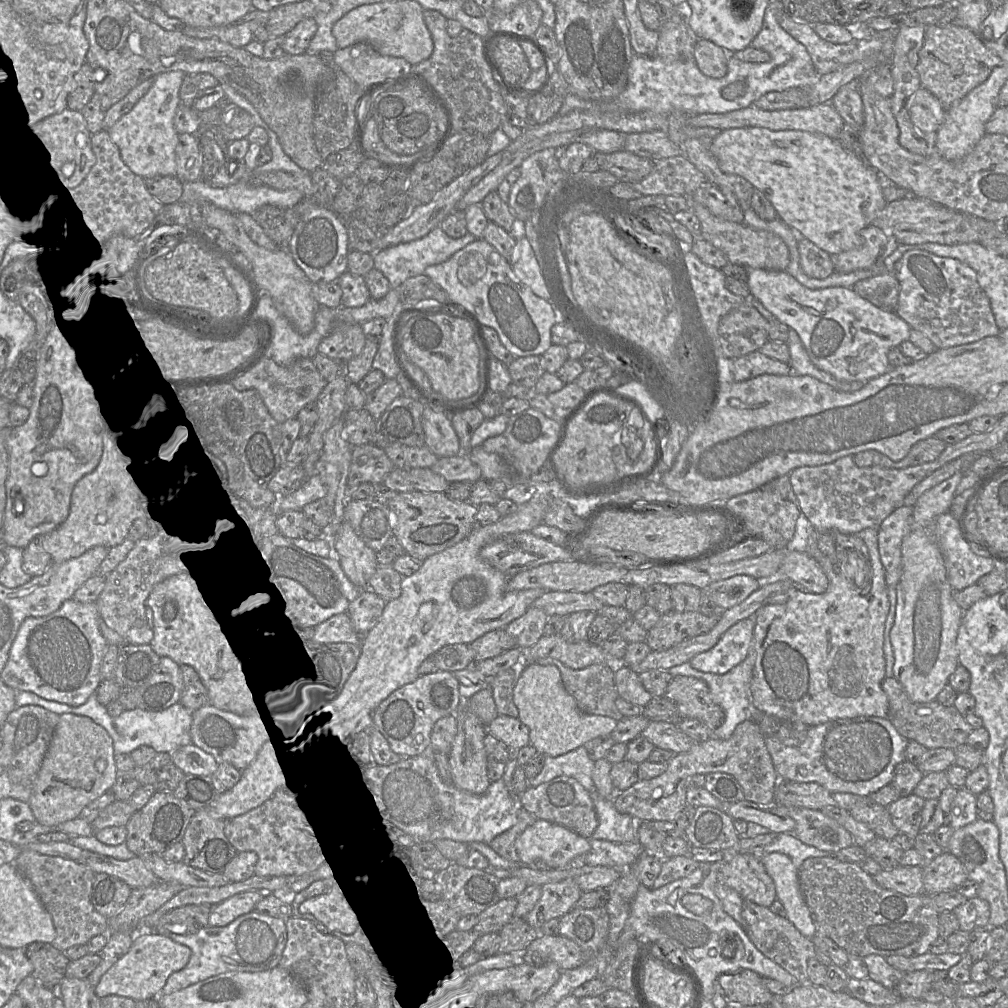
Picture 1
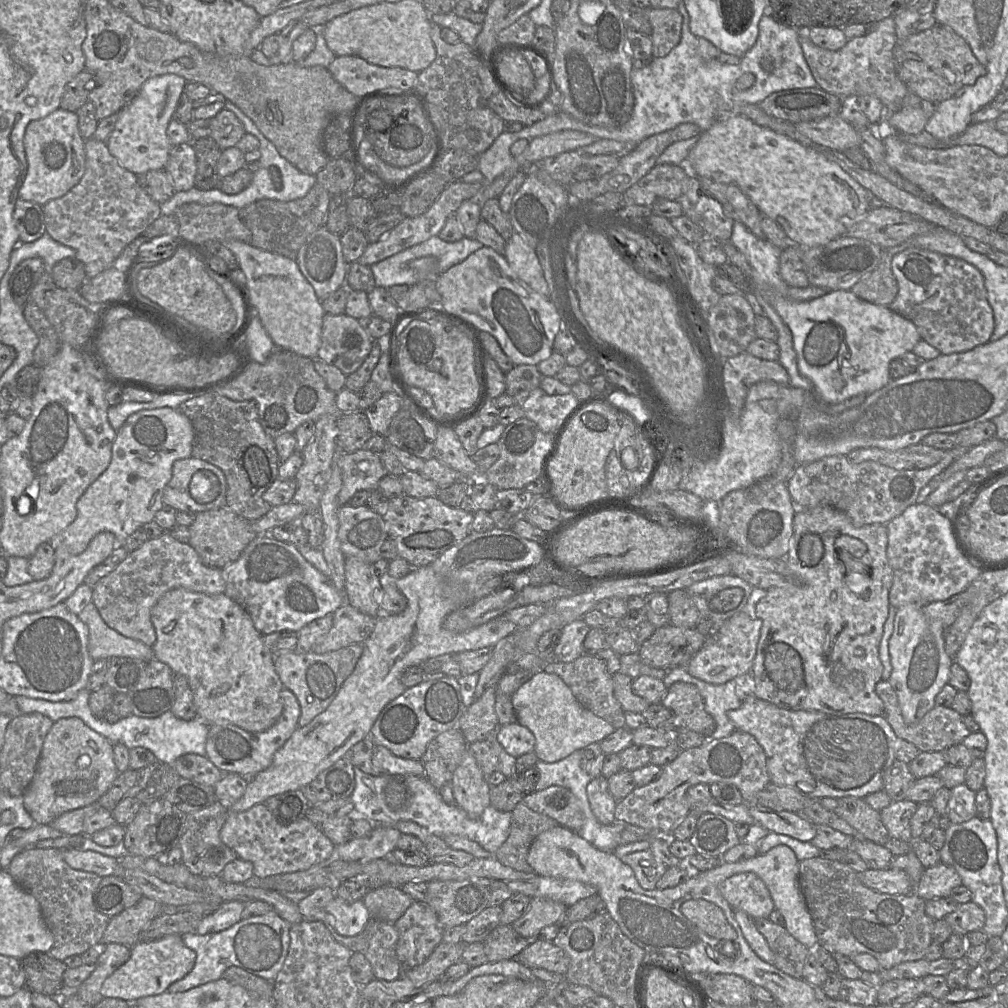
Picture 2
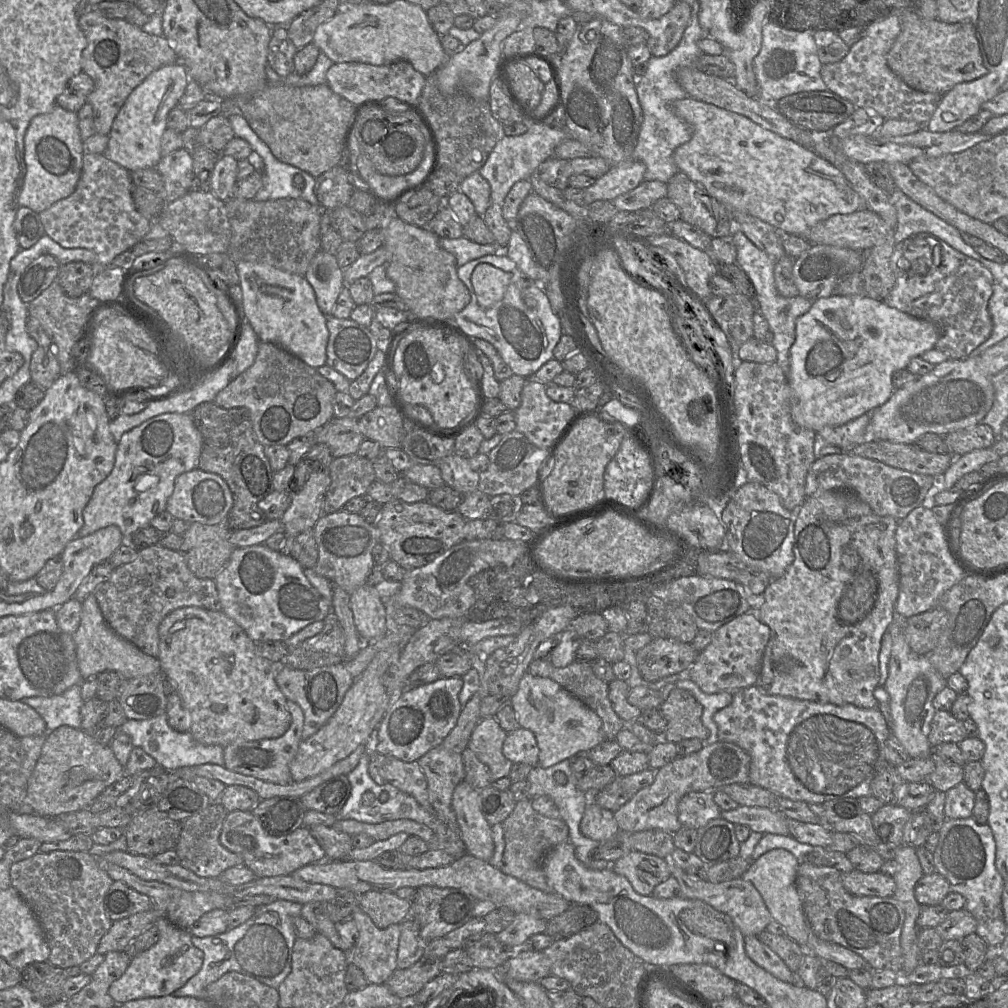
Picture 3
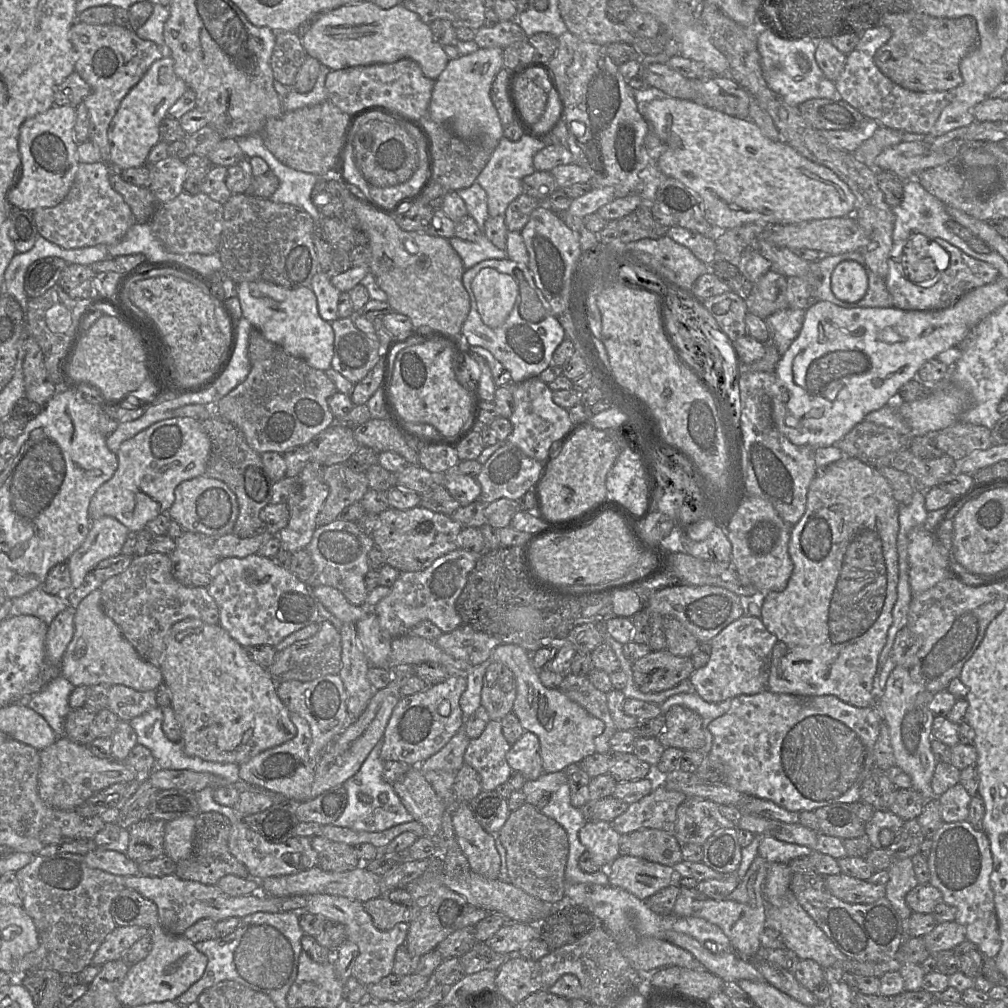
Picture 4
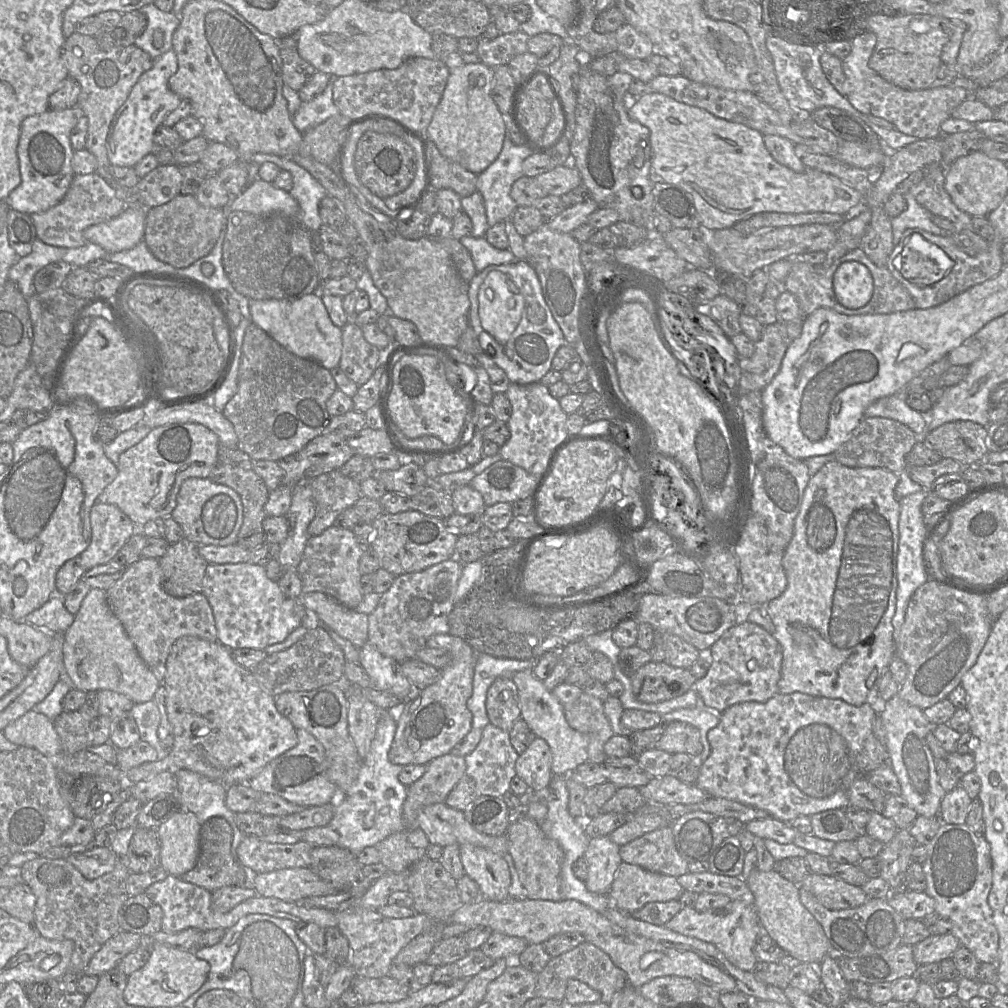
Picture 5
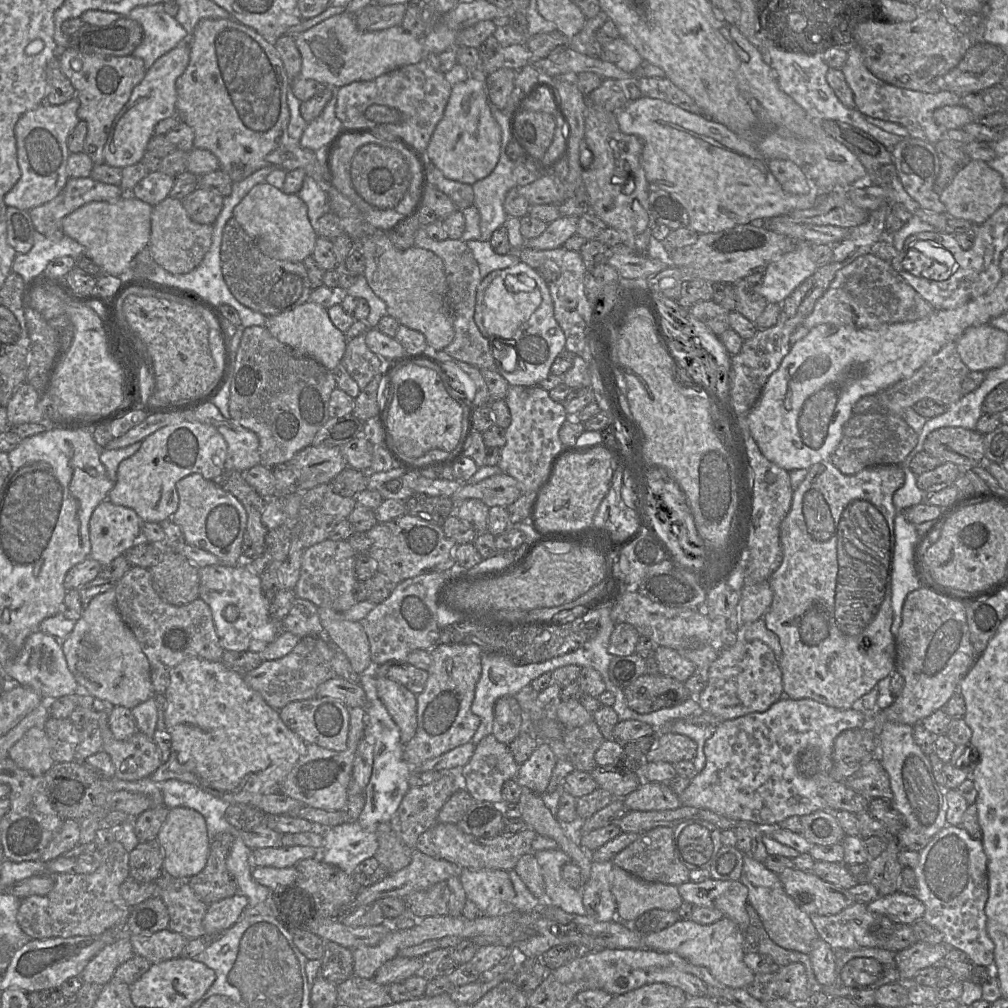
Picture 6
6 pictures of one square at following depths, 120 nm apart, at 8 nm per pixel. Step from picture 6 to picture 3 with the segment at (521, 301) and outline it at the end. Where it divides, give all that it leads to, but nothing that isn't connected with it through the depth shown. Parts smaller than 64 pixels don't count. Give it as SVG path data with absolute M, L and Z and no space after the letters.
M483 263L474 269L471 283L478 304L489 309L504 298L511 283L511 276L499 268Z

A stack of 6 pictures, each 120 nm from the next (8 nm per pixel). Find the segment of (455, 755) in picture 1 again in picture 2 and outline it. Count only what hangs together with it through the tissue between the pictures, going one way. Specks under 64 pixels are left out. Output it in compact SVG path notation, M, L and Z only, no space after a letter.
M468 750L453 773L451 787L456 805L471 818L480 817L490 805L491 786Z

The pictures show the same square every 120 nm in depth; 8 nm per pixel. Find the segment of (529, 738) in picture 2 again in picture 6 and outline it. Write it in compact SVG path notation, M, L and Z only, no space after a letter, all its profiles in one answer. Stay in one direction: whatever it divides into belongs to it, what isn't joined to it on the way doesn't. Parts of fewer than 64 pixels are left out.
M540 742L531 756L518 767L515 782L535 794L546 792L557 758L550 746Z

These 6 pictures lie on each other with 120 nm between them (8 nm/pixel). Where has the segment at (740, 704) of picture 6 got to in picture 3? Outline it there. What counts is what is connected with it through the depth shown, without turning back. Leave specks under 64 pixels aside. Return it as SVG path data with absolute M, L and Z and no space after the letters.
M742 614L712 633L710 644L698 654L688 675L704 693L734 693L757 685L765 647L770 638L769 627L755 614Z

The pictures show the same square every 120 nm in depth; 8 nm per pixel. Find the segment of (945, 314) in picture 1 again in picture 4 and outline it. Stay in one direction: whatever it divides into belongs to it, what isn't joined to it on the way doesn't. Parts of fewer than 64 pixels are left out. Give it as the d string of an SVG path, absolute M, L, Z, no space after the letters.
M934 238L945 251L950 255L950 263L946 270L941 272L938 277L927 285L918 285L905 279L902 269L896 267L891 262L891 268L885 278L886 287L892 296L893 308L905 311L935 311L952 306L967 292L993 282L998 276L999 271L992 265L971 258L962 250L953 247L949 243Z

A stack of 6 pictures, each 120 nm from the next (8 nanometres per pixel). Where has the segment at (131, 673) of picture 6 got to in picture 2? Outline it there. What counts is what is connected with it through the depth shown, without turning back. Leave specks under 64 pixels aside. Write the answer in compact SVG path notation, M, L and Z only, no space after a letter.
M93 602L81 611L79 618L88 626L88 650L94 661L110 657L131 657L145 662L154 659L151 647L110 628Z

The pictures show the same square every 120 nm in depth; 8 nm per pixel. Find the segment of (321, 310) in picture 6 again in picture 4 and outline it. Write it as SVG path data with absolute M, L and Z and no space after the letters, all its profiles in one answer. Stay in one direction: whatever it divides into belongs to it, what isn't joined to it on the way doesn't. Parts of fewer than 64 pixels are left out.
M264 281L241 282L238 284L237 297L240 300L243 317L253 328L258 329L267 340L279 345L290 355L304 359L311 367L323 371L331 367L334 352L334 330L331 323L320 316L317 298L311 288L302 287L291 290Z

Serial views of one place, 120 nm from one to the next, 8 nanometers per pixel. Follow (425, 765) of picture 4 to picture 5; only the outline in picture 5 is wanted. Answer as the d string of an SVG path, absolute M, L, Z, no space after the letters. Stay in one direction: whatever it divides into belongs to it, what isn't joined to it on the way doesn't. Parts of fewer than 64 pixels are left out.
M451 753L429 762L424 775L407 788L402 808L404 830L418 827L418 815L424 807L445 802L451 790L465 775L465 770L465 757Z

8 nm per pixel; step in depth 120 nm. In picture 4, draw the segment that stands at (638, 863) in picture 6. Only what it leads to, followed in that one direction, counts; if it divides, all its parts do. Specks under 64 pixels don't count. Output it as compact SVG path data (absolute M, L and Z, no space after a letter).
M641 829L620 836L621 855L644 858L673 867L683 860L681 846L674 833L659 829Z

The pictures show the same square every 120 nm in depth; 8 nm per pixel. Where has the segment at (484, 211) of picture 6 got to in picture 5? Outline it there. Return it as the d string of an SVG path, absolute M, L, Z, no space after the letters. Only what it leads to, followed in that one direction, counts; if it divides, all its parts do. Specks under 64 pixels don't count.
M508 128L497 159L478 175L476 189L483 197L488 227L504 221L517 205L510 192L512 185L523 175L522 164L533 153L525 145L512 142Z

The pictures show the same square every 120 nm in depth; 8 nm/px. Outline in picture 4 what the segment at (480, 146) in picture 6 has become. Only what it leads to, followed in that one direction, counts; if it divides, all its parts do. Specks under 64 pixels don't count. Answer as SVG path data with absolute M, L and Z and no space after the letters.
M499 47L479 48L471 54L449 60L435 80L428 108L430 118L448 127L459 138L494 150L504 136L504 127L491 99L491 86L502 68L503 49Z

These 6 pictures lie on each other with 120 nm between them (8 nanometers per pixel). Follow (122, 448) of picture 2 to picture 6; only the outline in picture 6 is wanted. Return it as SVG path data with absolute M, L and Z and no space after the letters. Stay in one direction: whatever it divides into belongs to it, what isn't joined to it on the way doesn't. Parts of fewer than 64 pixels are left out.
M191 421L167 425L146 437L140 449L119 464L117 481L107 499L135 510L142 522L162 523L169 520L178 509L177 482L190 474L200 474L207 480L217 481L225 472L227 450L224 437L212 425Z

